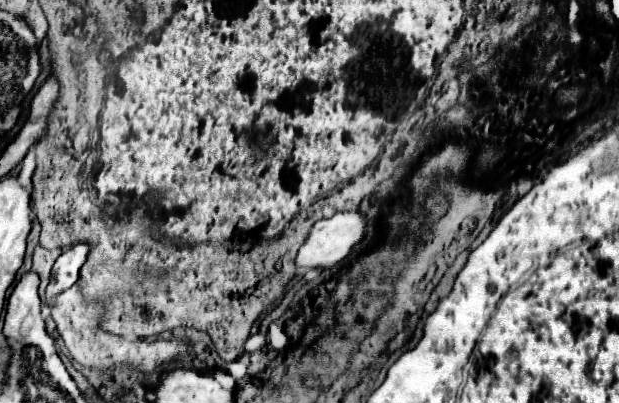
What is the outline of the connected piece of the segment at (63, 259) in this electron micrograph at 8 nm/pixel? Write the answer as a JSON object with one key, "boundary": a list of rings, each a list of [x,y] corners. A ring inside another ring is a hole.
{"boundary":[[[83,241],[59,255],[51,271],[51,281],[47,287],[47,301],[51,301],[55,295],[69,289],[79,279],[79,269],[83,267],[83,261],[87,261],[87,249],[91,249],[91,245]]]}

